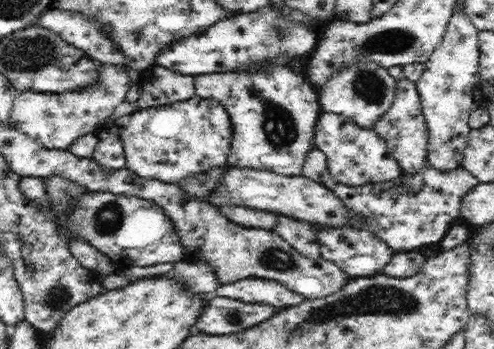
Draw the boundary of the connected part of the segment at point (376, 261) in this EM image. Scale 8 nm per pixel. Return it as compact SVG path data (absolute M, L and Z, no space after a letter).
M328 228L328 230L317 231L317 241L320 258L325 257L333 261L339 268L356 277L370 277L383 273L386 264L396 254L394 248L384 244L370 232L370 230L356 230L356 228Z

